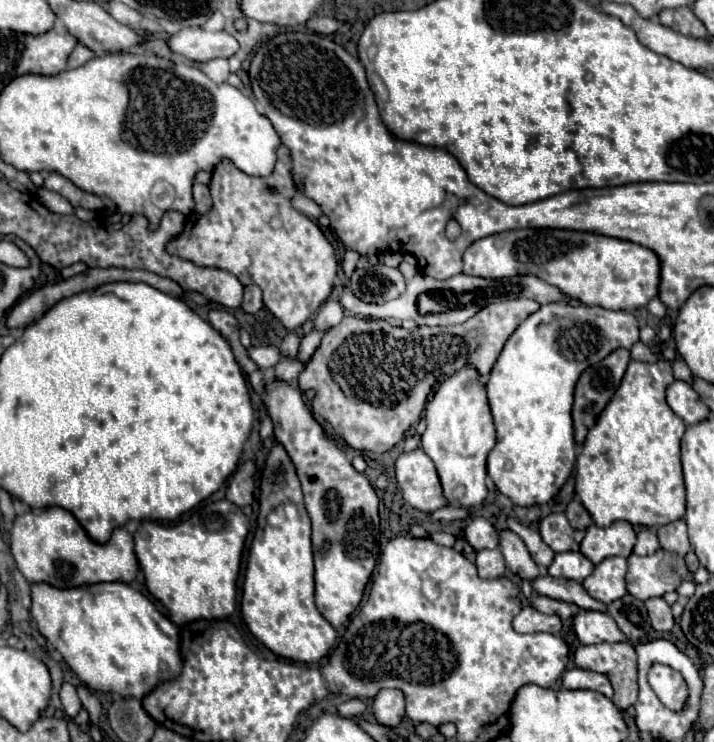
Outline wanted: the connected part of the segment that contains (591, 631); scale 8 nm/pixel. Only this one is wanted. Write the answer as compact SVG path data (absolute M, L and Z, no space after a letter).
M580 610L574 616L574 632L582 644L626 640L624 632L620 632L618 624L610 618L610 614L594 612L594 610Z

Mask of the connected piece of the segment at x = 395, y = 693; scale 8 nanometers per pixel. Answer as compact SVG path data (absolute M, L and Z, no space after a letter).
M380 690L372 706L374 718L384 726L400 726L404 716L404 696L400 690Z

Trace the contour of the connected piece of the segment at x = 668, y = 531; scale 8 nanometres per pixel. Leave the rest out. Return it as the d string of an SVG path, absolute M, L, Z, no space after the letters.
M676 520L676 522L670 522L666 526L660 526L658 540L660 540L660 546L664 550L676 552L680 556L686 556L686 552L690 552L690 542L688 542L684 520Z

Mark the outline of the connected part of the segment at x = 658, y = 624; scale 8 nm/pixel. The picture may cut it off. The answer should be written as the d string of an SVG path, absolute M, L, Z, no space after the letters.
M648 598L644 604L648 608L650 624L652 624L654 630L658 630L658 632L672 630L674 618L672 618L672 612L670 612L670 606L662 598Z

